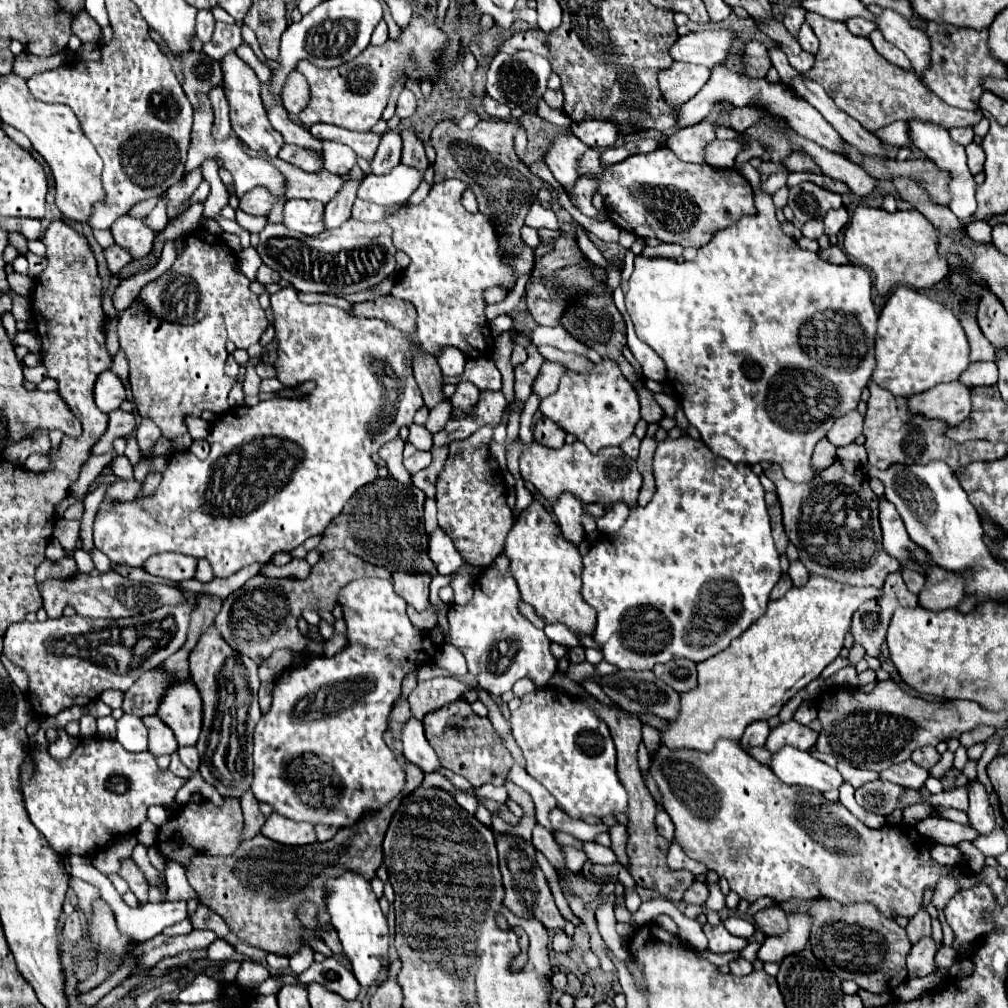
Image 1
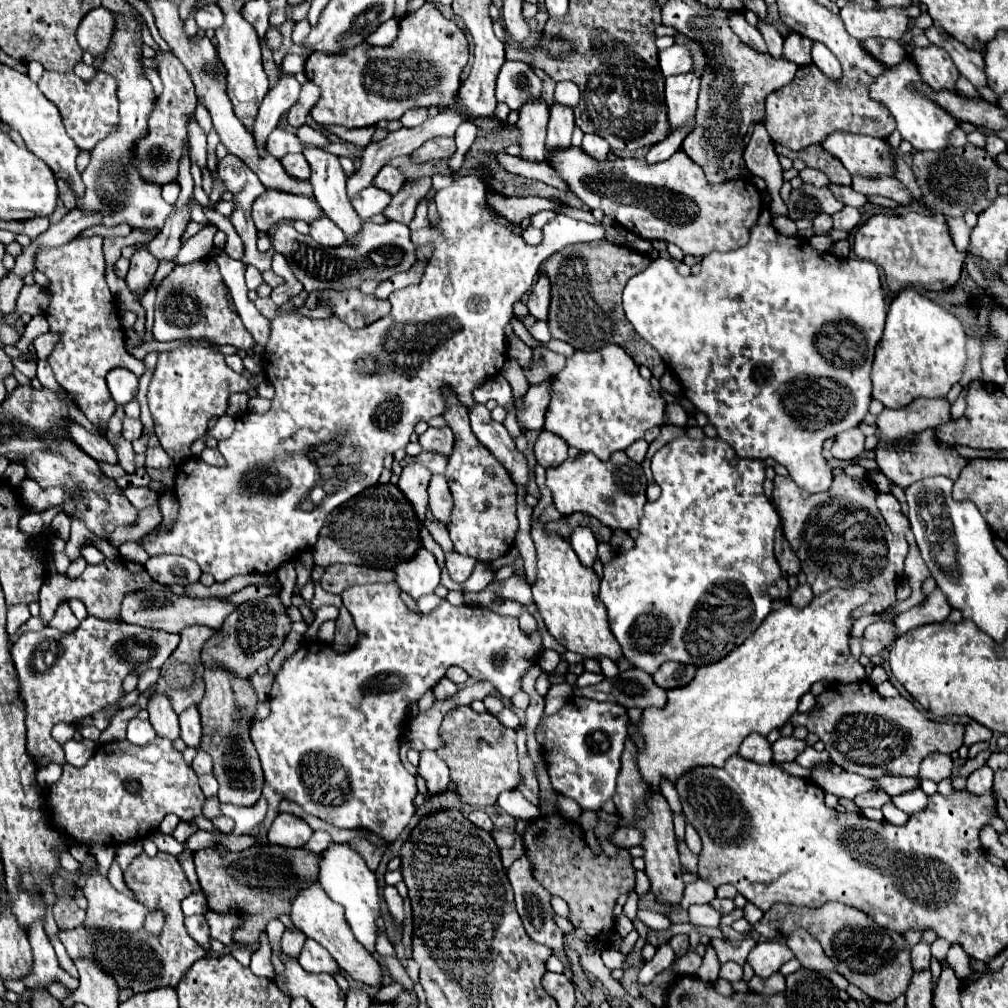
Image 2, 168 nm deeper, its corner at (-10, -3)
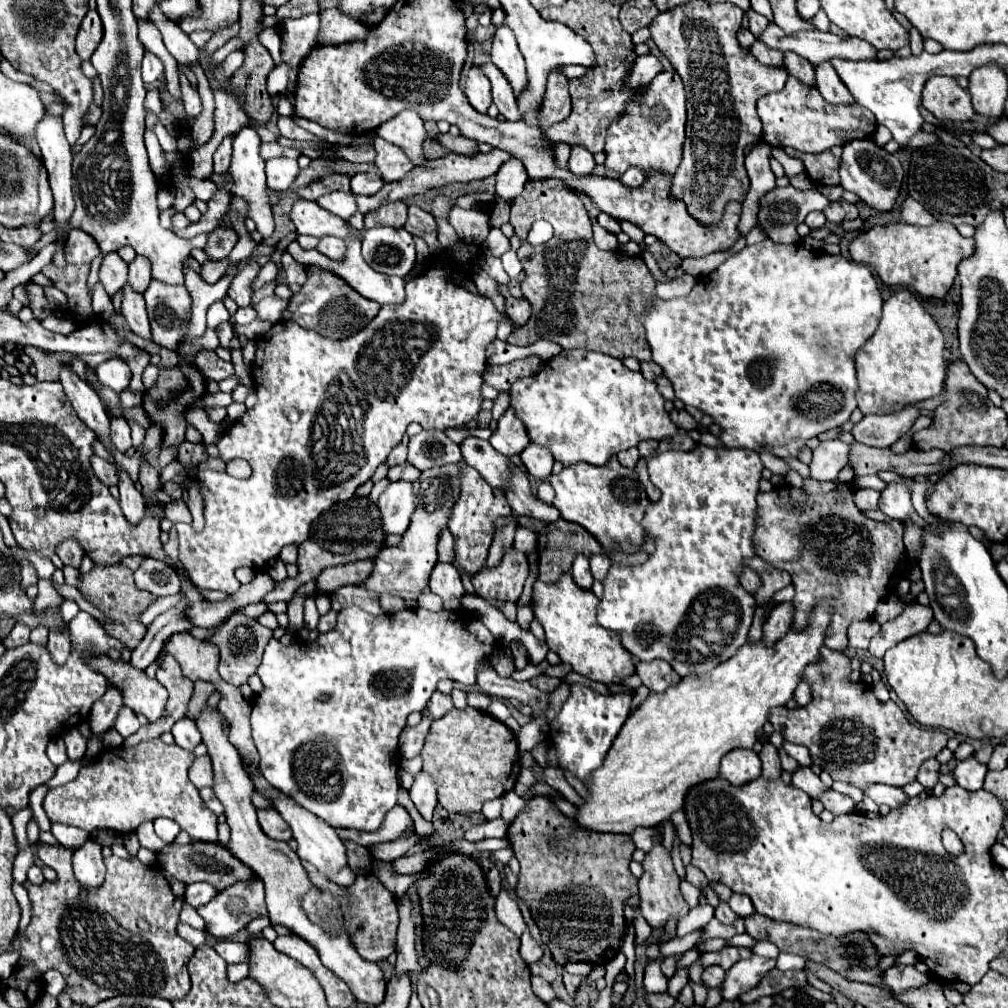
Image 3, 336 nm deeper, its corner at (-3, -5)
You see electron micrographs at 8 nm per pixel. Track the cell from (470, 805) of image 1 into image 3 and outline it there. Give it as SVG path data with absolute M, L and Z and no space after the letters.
M499 817L478 824L478 826L470 826L470 828L464 832L464 838L470 840L470 842L484 840L484 838L504 838L507 835L508 827L508 822Z

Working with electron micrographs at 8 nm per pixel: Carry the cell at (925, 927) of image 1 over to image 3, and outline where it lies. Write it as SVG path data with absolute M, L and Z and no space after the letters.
M896 964L888 968L884 976L886 986L890 986L894 992L904 992L914 986L924 986L928 984L928 980L930 980L928 974L922 974L914 966L904 966L904 964Z

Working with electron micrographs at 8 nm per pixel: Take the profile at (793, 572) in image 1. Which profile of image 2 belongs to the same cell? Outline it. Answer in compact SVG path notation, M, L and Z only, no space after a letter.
M803 584L803 586L797 586L797 590L791 592L791 604L795 608L805 608L811 600L813 600L813 592L811 588L807 588L809 584Z

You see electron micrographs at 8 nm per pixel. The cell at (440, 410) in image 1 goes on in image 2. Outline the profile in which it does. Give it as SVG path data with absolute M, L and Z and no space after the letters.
M449 426L441 430L427 430L419 436L419 444L425 452L439 452L441 456L451 456L453 448L453 432Z

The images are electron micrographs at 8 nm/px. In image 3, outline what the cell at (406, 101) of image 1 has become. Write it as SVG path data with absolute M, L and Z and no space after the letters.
M400 112L396 118L392 118L392 122L384 122L384 126L378 128L378 134L384 140L400 146L414 164L424 162L422 142L426 140L426 130L422 118L416 112Z

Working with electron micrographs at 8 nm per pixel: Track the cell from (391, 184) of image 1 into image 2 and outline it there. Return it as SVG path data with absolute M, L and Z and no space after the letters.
M375 186L365 188L363 192L359 192L359 196L355 196L355 200L351 200L355 212L363 220L367 220L367 218L371 218L375 214L381 214L387 208L389 202L391 202L391 194L387 194L381 188L375 188Z

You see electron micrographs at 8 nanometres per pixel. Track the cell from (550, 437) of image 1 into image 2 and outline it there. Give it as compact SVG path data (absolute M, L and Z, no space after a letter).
M543 430L535 442L535 460L537 464L541 464L545 470L559 466L567 460L567 444L563 444L563 440L559 436L553 436L551 432Z

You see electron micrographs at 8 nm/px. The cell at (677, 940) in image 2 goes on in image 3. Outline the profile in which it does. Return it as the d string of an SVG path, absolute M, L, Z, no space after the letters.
M683 954L668 956L661 964L661 970L666 978L671 978L676 973L676 964L683 957Z

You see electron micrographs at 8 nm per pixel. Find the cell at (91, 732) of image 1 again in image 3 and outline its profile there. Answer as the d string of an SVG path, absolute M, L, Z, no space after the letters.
M76 726L72 730L66 730L62 734L62 738L66 742L66 750L68 750L68 758L70 760L78 760L78 758L84 756L84 752L86 752L86 738Z

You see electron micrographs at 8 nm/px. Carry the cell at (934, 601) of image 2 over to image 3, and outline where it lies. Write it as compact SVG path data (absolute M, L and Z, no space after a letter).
M908 604L900 616L896 616L894 620L886 622L880 632L876 634L876 638L872 638L868 652L876 658L882 658L884 652L892 646L896 646L900 640L906 640L910 636L916 636L920 632L924 632L928 628L928 624L932 622L934 614L930 606L924 604Z

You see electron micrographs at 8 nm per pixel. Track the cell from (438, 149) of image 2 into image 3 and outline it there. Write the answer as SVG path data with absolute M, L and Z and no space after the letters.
M376 130L368 132L364 136L368 140L372 140L372 144L376 148L376 160L374 162L380 168L380 176L386 182L400 180L400 178L404 178L414 168L414 162L406 156L406 152L400 146L394 146L390 142L386 142L384 138L380 138Z

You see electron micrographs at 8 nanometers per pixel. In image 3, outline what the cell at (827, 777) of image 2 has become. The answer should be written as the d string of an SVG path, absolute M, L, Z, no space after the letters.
M870 784L870 786L862 788L862 792L866 796L870 796L878 806L888 804L890 808L896 808L896 806L900 806L900 802L906 800L906 794L900 788L884 786L884 784Z

